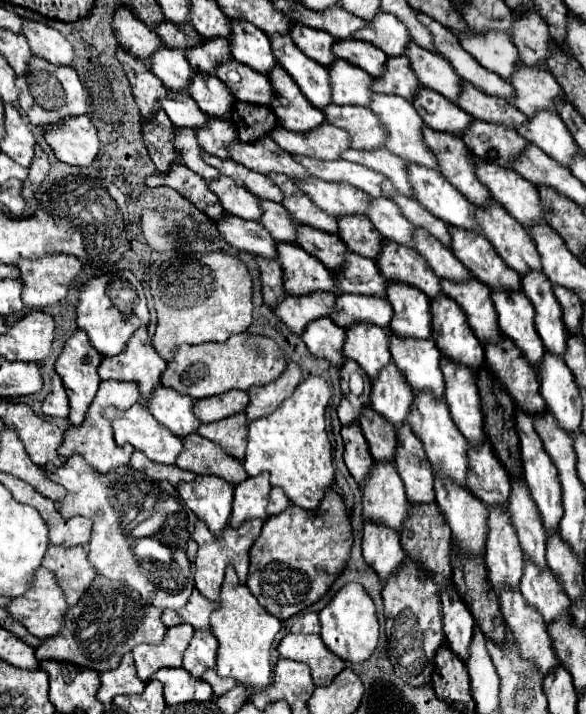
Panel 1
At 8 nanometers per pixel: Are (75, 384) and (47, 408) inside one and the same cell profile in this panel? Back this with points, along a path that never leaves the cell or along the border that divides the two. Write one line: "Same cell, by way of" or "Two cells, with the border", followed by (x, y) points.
Two cells, with the border (56, 374), (60, 376), (60, 379), (62, 380), (62, 383), (66, 388), (66, 393), (69, 397), (69, 413), (67, 417)

